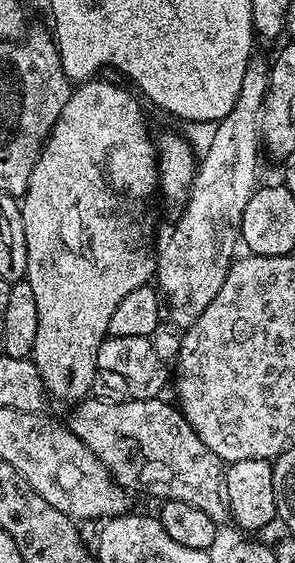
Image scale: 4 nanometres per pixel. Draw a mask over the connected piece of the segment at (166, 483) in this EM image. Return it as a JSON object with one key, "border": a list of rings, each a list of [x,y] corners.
{"border":[[[154,396],[144,400],[109,401],[84,398],[74,405],[71,412],[69,427],[77,438],[83,440],[83,444],[111,473],[116,484],[124,490],[136,488],[139,492],[148,492],[156,496],[156,501],[176,500],[177,502],[189,502],[189,506],[197,506],[197,510],[205,510],[209,518],[215,523],[223,524],[228,521],[229,513],[223,485],[221,483],[221,461],[205,442],[189,426],[189,422],[179,411],[178,407],[166,404],[166,399]]]}

